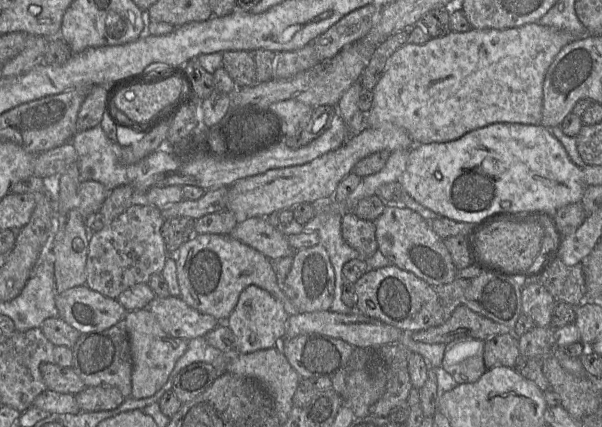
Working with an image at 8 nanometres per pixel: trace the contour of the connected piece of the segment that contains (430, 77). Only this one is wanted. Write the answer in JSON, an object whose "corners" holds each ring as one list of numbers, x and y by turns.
{"corners":[[538,23,504,30,449,31,422,45,407,42,388,59,384,73,373,89,373,105,365,114,366,127,392,123,403,127,414,144,448,142,494,123,541,125,543,83,546,72,561,49,585,36,553,29]]}

